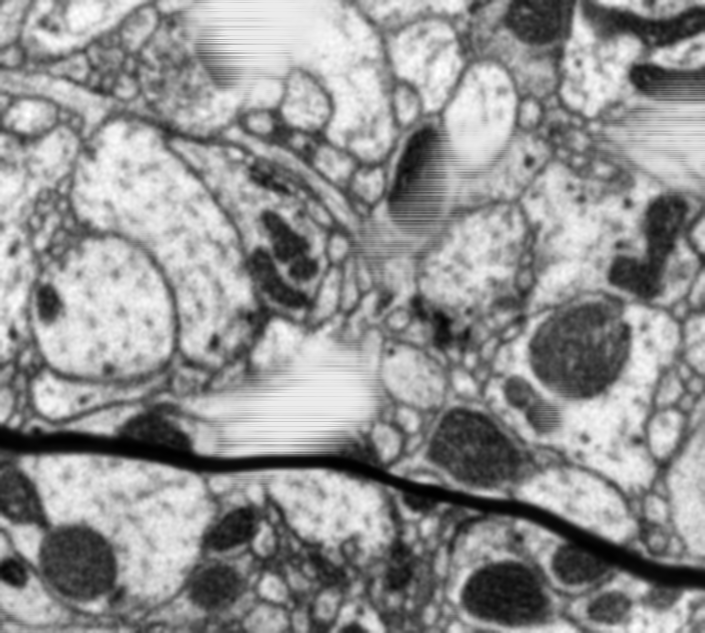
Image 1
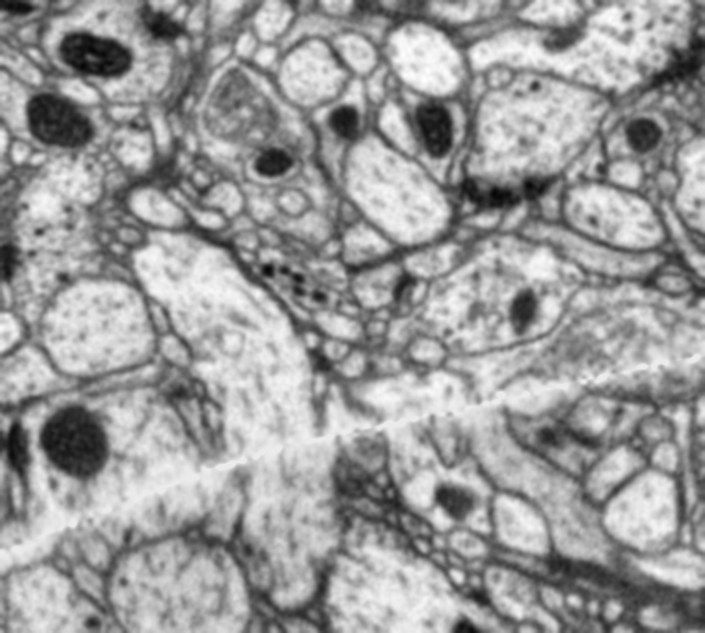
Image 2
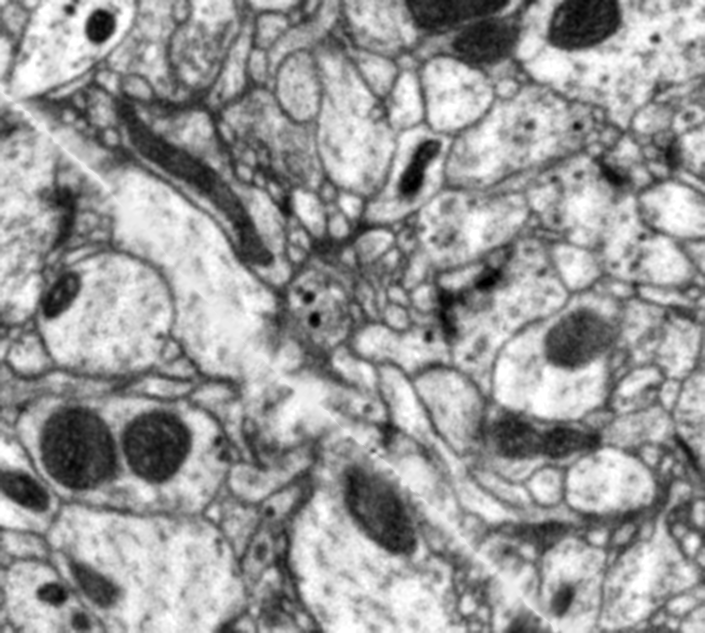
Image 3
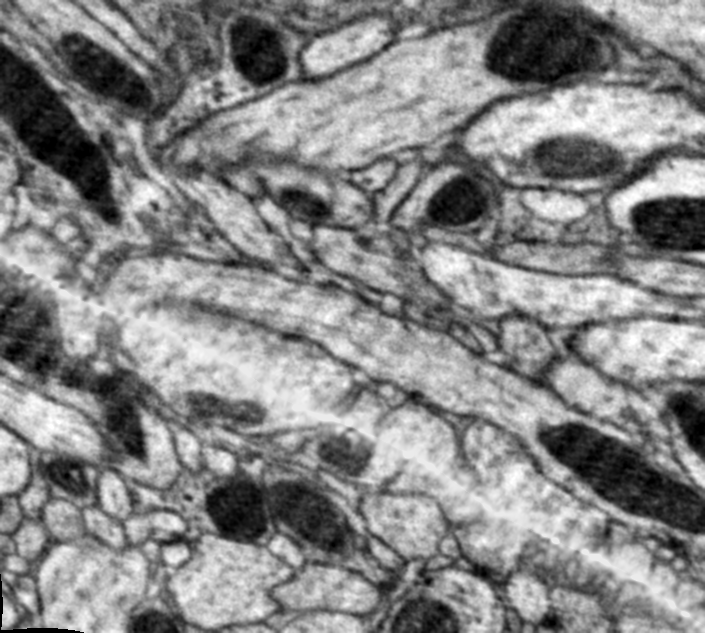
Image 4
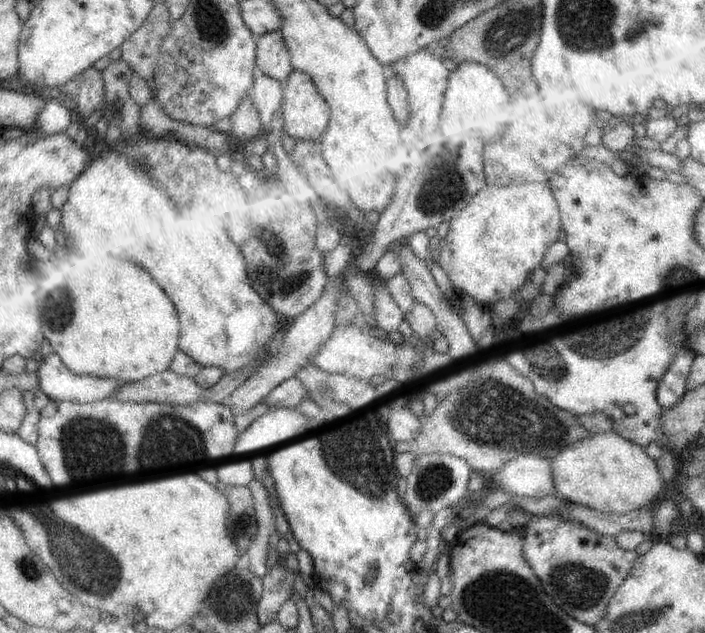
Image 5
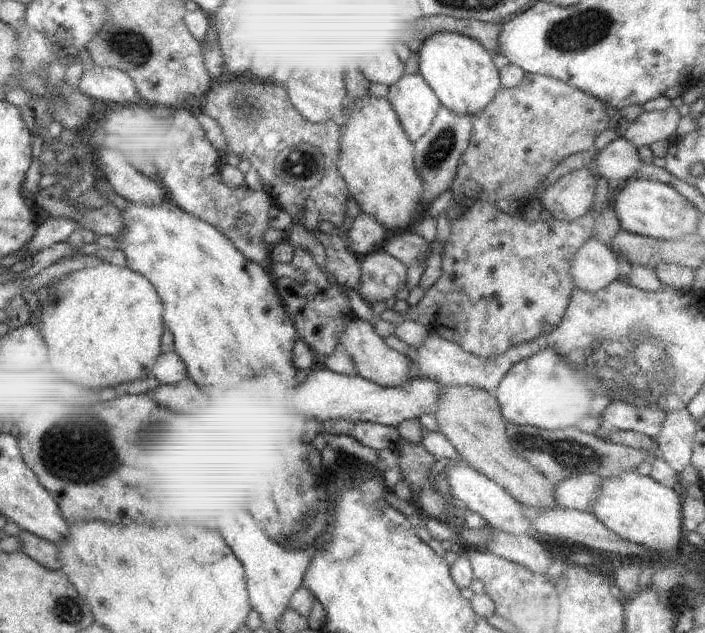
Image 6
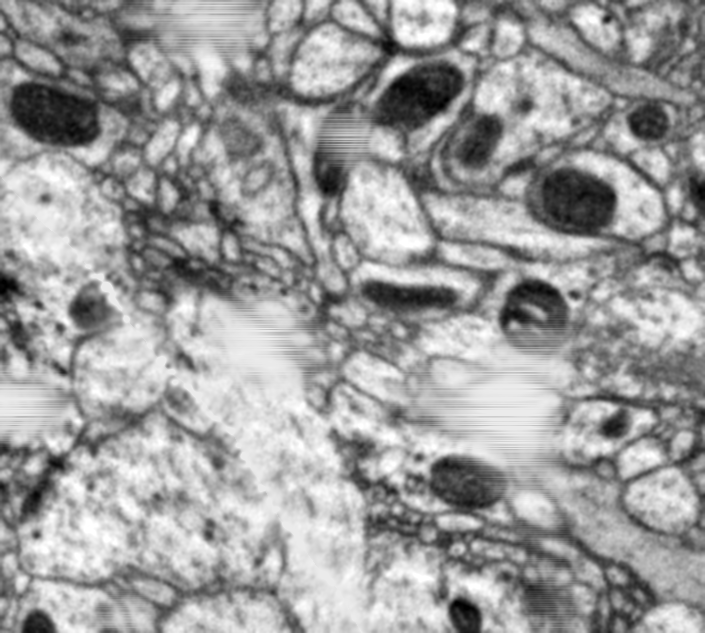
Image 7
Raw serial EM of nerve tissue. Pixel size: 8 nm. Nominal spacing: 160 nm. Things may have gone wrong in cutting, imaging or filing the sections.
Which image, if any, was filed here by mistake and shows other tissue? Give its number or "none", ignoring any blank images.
4

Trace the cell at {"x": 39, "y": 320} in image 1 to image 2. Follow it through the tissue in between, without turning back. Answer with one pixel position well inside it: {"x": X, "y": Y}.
{"x": 98, "y": 324}

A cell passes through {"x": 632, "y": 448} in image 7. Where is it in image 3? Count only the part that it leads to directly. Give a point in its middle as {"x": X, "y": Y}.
{"x": 546, "y": 486}

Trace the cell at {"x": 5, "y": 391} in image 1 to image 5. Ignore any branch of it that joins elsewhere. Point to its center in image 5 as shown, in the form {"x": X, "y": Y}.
{"x": 7, "y": 411}

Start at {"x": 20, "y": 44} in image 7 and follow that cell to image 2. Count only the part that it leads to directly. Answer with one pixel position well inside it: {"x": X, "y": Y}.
{"x": 78, "y": 92}

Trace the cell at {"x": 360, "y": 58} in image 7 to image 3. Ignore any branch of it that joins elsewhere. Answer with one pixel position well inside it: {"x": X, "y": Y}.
{"x": 298, "y": 92}

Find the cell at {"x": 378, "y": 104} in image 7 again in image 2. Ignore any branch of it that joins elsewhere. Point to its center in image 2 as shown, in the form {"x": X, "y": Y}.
{"x": 439, "y": 126}

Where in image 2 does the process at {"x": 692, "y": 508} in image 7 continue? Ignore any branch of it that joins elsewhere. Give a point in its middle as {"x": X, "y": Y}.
{"x": 647, "y": 512}

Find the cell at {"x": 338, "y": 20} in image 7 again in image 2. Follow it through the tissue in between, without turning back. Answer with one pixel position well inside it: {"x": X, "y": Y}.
{"x": 357, "y": 54}

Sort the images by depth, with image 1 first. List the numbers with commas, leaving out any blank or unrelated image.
1, 5, 3, 6, 2, 7

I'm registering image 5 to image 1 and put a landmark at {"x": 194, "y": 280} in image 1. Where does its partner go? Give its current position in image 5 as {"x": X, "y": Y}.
{"x": 197, "y": 293}

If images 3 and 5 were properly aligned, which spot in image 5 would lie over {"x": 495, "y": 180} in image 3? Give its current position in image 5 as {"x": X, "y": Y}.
{"x": 526, "y": 184}

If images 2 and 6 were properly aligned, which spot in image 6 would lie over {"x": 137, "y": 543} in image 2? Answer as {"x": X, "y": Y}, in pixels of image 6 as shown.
{"x": 127, "y": 543}

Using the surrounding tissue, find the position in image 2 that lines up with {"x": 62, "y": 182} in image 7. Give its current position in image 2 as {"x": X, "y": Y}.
{"x": 74, "y": 179}

